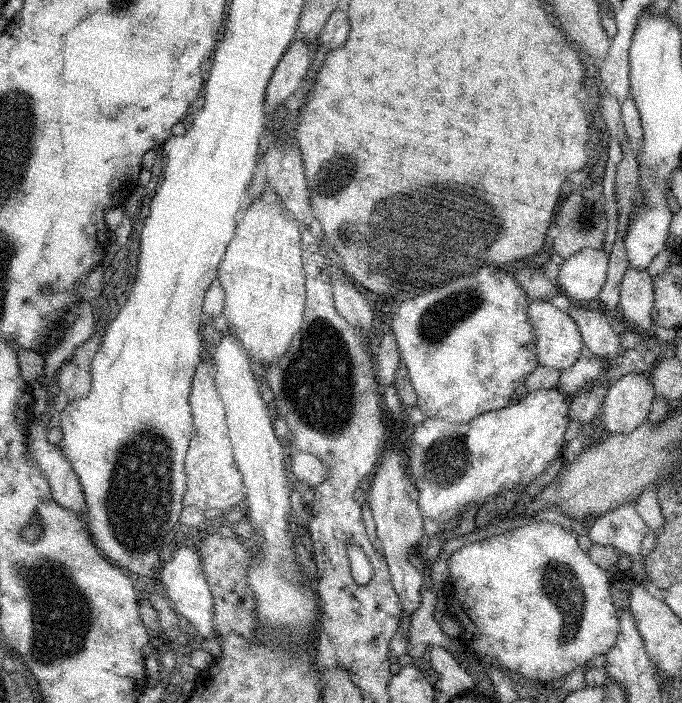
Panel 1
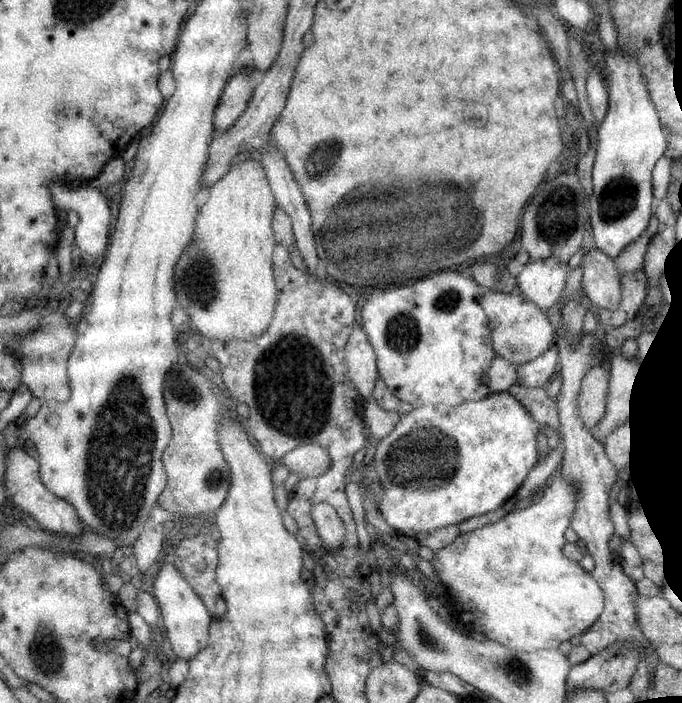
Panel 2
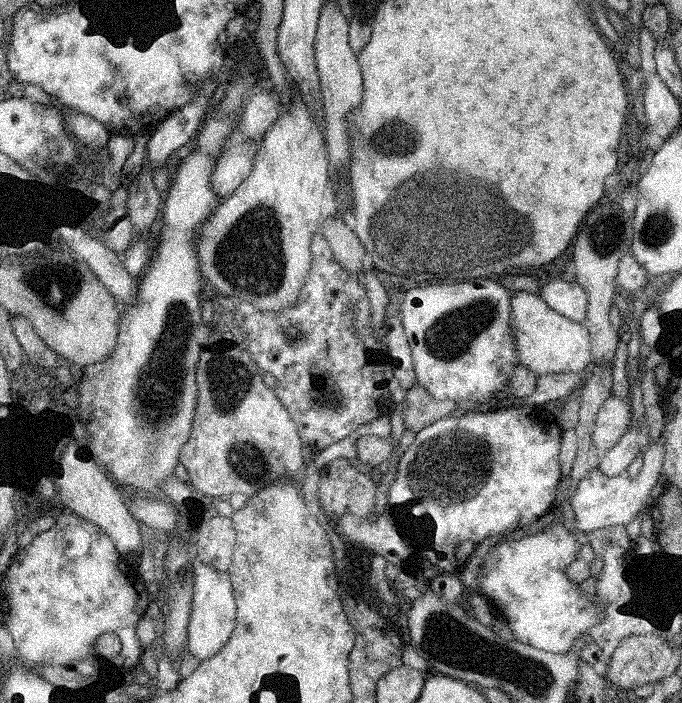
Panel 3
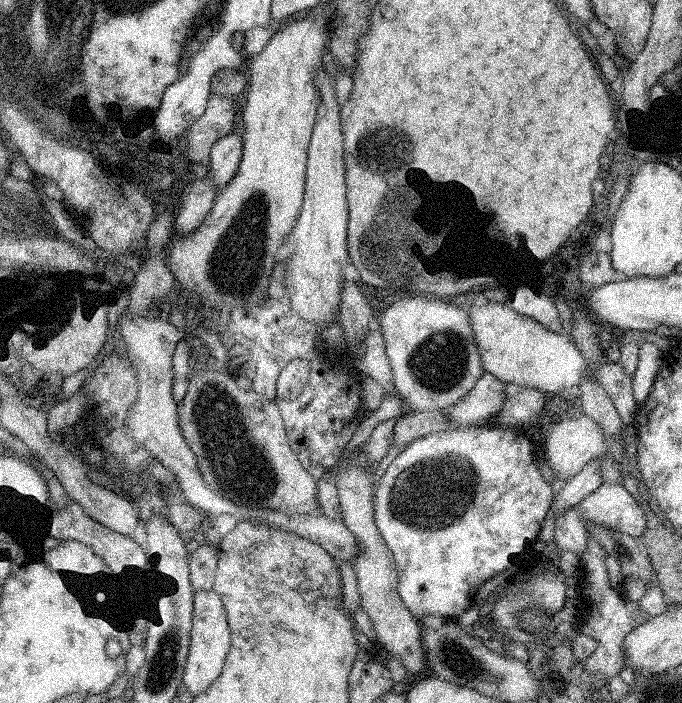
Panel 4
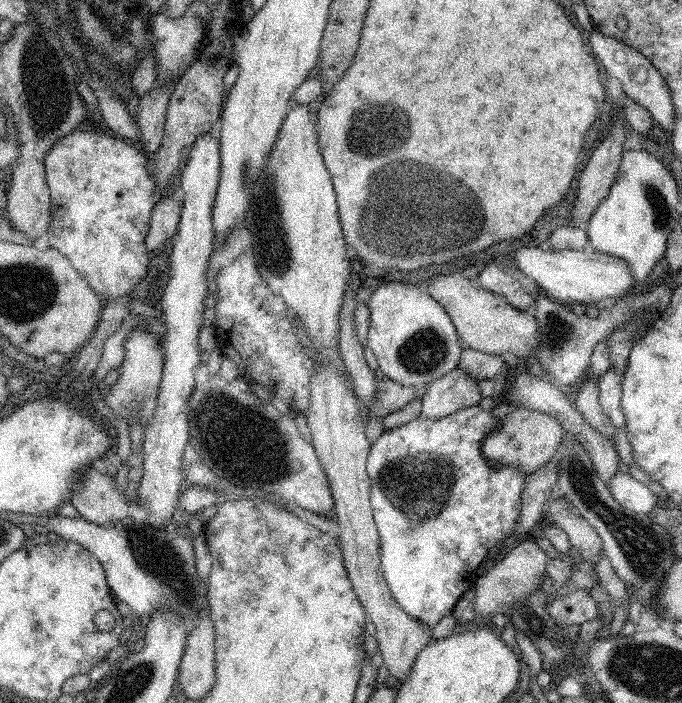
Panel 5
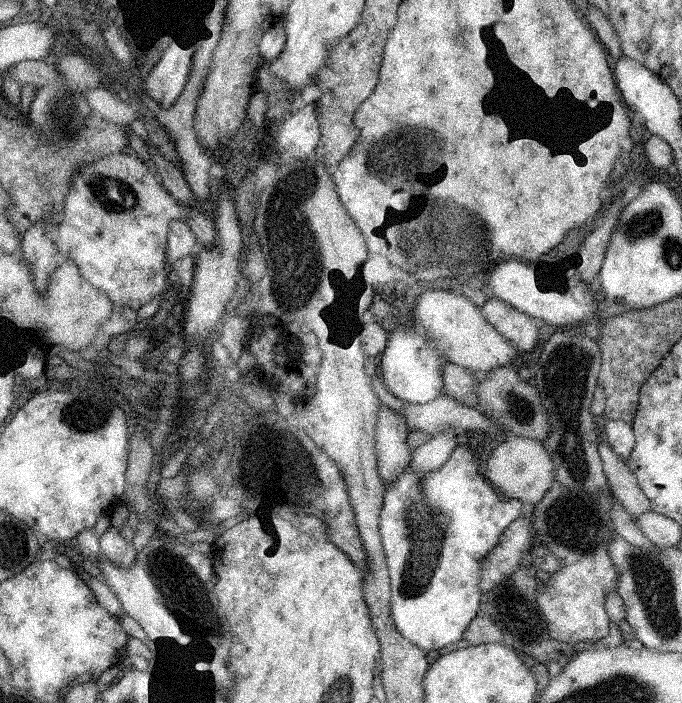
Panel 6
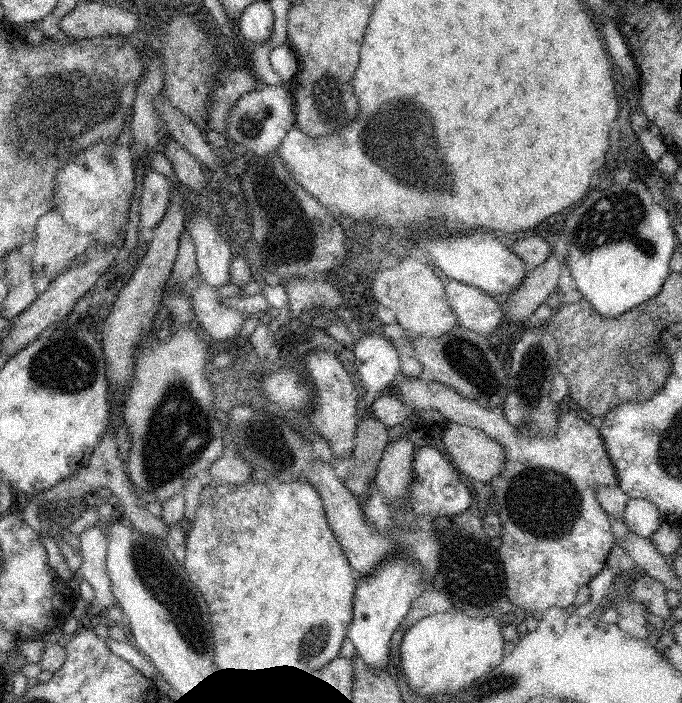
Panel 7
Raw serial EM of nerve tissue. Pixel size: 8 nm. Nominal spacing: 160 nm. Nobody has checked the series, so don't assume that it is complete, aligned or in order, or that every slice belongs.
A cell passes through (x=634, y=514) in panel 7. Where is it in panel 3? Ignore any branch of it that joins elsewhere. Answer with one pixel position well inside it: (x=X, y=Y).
(x=598, y=501)

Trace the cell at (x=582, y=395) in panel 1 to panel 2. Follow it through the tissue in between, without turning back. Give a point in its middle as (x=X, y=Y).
(x=542, y=408)

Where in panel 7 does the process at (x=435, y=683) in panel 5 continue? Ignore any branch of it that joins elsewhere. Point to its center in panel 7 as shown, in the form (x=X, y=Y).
(x=442, y=655)

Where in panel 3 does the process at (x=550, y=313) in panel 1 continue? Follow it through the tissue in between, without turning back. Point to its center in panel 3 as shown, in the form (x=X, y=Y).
(x=548, y=343)

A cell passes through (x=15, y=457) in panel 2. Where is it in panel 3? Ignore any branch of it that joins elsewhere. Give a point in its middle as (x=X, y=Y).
(x=84, y=489)

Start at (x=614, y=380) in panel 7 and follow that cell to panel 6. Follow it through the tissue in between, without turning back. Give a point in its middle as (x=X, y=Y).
(x=632, y=344)

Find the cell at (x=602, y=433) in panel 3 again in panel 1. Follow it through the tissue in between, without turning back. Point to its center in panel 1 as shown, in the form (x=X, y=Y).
(x=627, y=401)

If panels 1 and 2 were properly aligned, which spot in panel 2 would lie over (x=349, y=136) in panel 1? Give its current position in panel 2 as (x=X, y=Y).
(x=318, y=131)

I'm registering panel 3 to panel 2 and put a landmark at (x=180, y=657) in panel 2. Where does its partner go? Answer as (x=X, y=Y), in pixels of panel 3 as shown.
(x=198, y=636)

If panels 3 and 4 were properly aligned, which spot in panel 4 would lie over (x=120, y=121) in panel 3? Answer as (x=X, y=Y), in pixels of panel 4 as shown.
(x=101, y=142)

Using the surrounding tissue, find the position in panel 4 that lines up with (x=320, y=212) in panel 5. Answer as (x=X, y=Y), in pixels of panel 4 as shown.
(x=335, y=233)

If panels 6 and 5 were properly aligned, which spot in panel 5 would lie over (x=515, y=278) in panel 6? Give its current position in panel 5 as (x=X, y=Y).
(x=501, y=253)

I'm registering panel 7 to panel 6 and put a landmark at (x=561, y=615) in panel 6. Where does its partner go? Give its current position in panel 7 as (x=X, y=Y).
(x=523, y=594)

